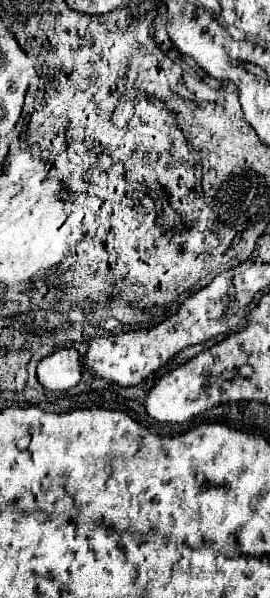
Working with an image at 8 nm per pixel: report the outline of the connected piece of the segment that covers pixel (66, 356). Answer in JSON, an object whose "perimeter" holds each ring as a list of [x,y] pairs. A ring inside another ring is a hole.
{"perimeter":[[[57,349],[37,365],[39,383],[49,391],[65,391],[81,381],[83,359],[77,349]]]}

